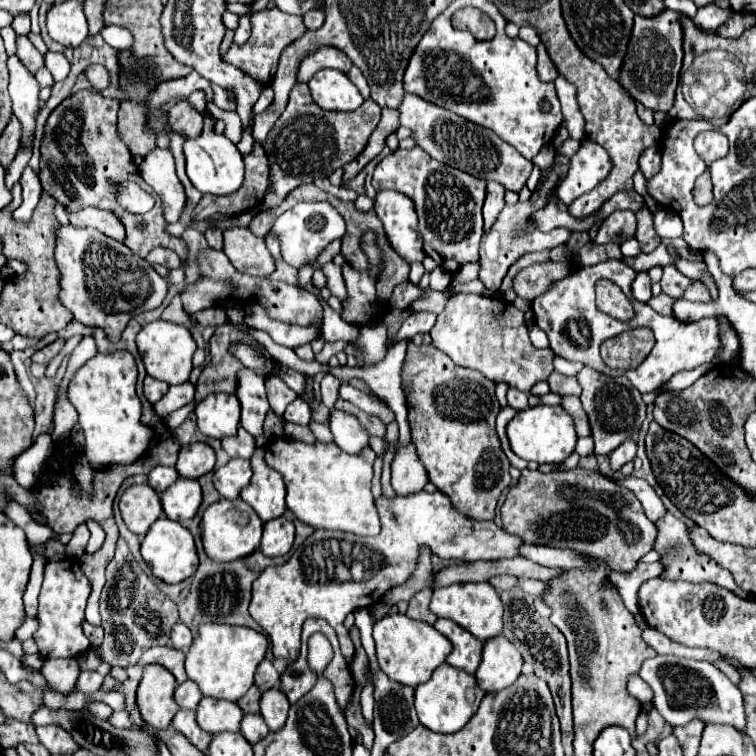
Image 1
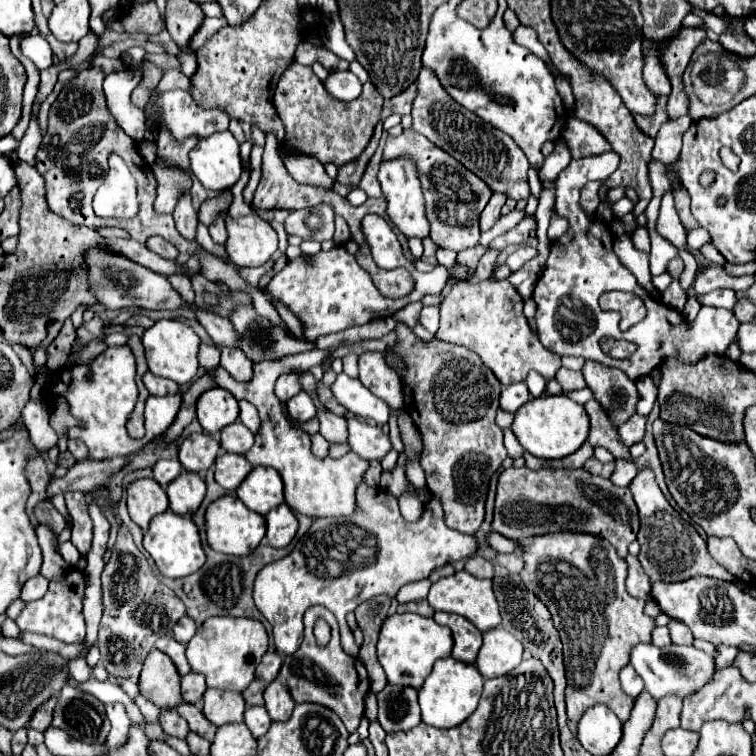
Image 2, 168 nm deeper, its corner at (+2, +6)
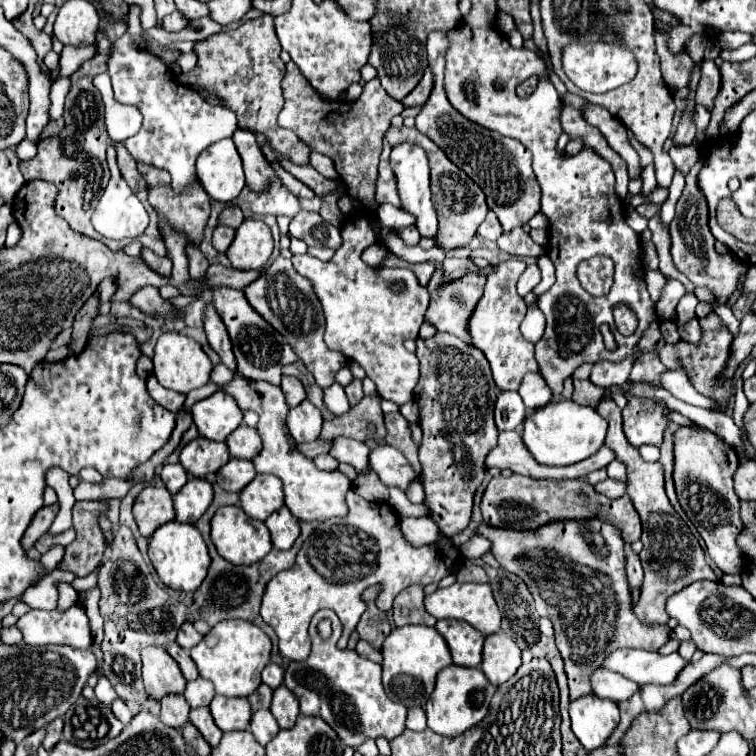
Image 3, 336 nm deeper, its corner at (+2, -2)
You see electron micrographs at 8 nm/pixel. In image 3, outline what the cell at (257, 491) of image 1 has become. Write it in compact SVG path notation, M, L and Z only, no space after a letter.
M257 474L241 492L239 506L255 520L265 520L271 512L284 505L281 480L273 474Z

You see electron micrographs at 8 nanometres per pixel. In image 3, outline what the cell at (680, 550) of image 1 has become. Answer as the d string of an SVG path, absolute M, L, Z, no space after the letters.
M601 402L597 406L597 412L607 420L609 428L607 428L607 436L605 436L605 446L609 446L617 460L623 462L627 466L627 494L633 500L635 510L641 516L641 524L643 524L643 534L641 534L641 542L643 542L643 550L639 552L643 570L645 570L645 580L643 580L643 592L633 608L633 612L637 614L639 620L643 622L659 622L659 624L667 624L669 616L665 612L665 600L683 590L685 586L697 582L697 580L717 580L715 572L711 570L711 566L707 564L705 556L703 556L703 548L699 546L697 538L691 534L689 526L681 520L681 516L673 510L665 488L663 488L663 466L659 462L643 462L643 458L639 456L637 448L633 448L621 428L621 408L613 402Z

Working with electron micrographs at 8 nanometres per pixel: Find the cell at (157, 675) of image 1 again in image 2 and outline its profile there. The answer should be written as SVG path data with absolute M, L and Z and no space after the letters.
M151 650L143 662L139 688L145 698L149 698L159 708L175 708L183 702L179 690L181 676L169 656L161 650Z

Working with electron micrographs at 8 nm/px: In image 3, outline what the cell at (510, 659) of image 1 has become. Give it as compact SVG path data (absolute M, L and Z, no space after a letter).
M497 632L485 638L481 670L493 686L507 682L517 672L519 666L521 666L521 650L507 634Z

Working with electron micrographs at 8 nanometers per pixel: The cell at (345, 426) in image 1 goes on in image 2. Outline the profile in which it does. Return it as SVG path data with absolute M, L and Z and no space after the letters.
M357 418L347 420L349 424L349 446L355 454L365 460L383 460L393 448L389 434L385 434L379 426L371 426L367 422L359 422Z

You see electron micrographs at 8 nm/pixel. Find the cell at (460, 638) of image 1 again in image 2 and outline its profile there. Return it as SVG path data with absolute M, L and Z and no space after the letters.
M435 612L435 622L449 626L453 632L453 652L451 656L455 660L473 664L477 658L477 652L481 648L481 632L463 616L459 614L447 614L447 612Z

